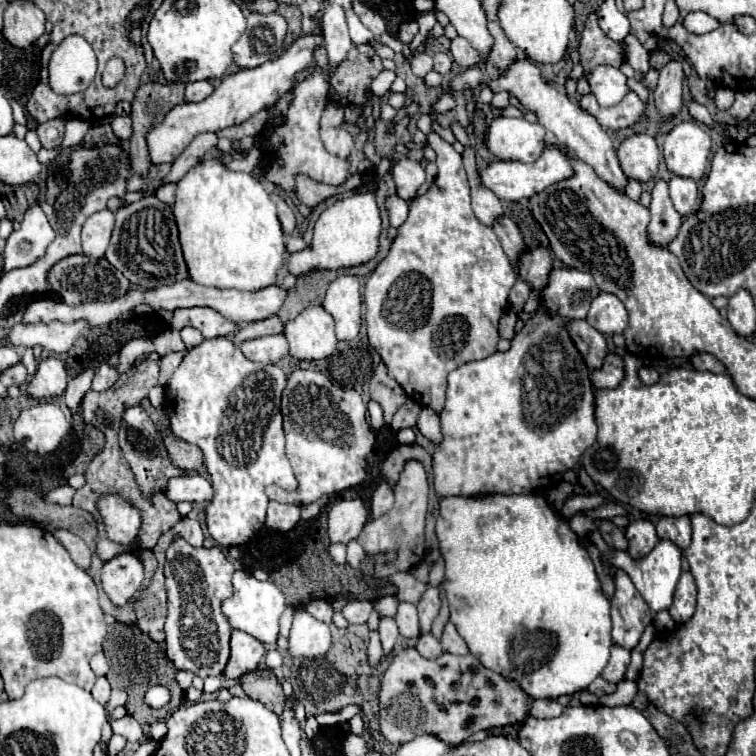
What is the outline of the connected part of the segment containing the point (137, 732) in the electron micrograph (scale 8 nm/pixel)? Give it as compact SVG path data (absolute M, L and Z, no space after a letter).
M130 716L130 718L120 718L120 720L110 718L110 726L112 726L114 734L124 736L128 742L140 742L142 736L144 736L140 724L138 724L132 716Z

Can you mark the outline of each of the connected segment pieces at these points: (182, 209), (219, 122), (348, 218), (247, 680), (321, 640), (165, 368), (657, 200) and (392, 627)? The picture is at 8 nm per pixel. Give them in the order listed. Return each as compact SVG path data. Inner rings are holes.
M222 158L200 160L176 184L176 202L172 210L180 230L180 244L188 264L188 272L194 282L202 286L244 290L260 290L274 284L276 272L286 260L284 234L276 216L276 206L256 178L246 172L232 172Z
M320 36L296 38L288 46L286 54L282 54L278 60L264 62L262 66L252 68L252 70L238 70L236 74L224 76L220 84L214 88L214 92L202 102L184 102L180 106L174 106L164 116L164 120L152 126L152 130L148 130L146 134L148 154L150 154L152 164L172 164L180 156L180 152L192 142L194 136L202 132L218 132L222 128L248 120L262 108L272 108L280 100L280 96L284 96L288 88L292 86L292 76L314 62L312 52L320 44L322 44Z
M366 190L346 196L320 214L320 218L314 224L314 236L310 246L290 254L286 264L288 272L300 278L312 270L340 270L366 264L378 254L380 234L382 234L382 218L380 208L376 204L376 192Z
M268 668L252 670L252 672L244 674L244 678L240 678L240 684L242 684L242 690L250 698L256 698L256 700L264 702L278 716L282 714L284 692L282 692L282 686L280 686L280 682L278 682L278 678L274 676L272 670L268 670Z
M306 610L296 612L292 628L290 628L290 638L288 638L288 652L292 656L320 656L326 654L330 648L330 624L314 618Z
M166 354L166 356L162 356L162 360L160 360L160 378L158 378L158 384L160 384L162 388L166 388L166 384L170 382L170 376L172 376L174 366L176 366L176 364L172 364L170 360L172 360L172 354Z
M656 180L654 188L652 188L650 214L652 214L652 220L648 226L648 238L658 246L670 244L674 240L674 236L678 234L682 216L672 206L666 180Z
M380 618L380 638L382 638L382 648L384 654L390 654L396 646L396 638L398 638L398 628L396 628L396 620L394 618Z

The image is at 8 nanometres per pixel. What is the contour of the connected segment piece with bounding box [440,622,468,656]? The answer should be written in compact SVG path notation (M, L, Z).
M450 622L444 628L444 634L440 638L440 644L442 644L444 652L448 652L448 654L462 654L462 656L468 654L466 642L460 638L460 634L456 632L456 628Z

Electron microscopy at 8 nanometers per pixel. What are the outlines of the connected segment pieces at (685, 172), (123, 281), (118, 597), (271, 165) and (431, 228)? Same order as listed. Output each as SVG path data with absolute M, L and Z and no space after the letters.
M696 120L676 124L662 146L668 170L678 176L700 180L708 164L710 146L712 140L704 124Z
M86 254L68 256L58 262L50 272L48 280L52 290L56 290L68 306L80 306L84 302L112 302L112 298L120 298L130 290L128 278L120 274L106 258L88 258Z
M124 550L102 568L102 588L116 606L132 600L144 580L144 564L134 550Z
M316 70L310 78L302 80L294 90L294 100L288 108L288 114L284 114L284 122L280 126L272 126L268 130L268 124L262 134L258 134L260 140L260 152L262 158L268 158L268 164L264 168L264 178L276 184L284 192L296 192L296 178L298 174L310 176L312 180L340 186L350 176L350 160L348 158L336 158L334 154L328 154L324 148L320 134L318 134L318 122L322 116L322 108L328 104L328 92L326 92L326 80L320 70Z
M436 132L428 134L428 144L438 154L438 176L424 196L410 202L408 220L398 228L398 238L392 242L388 256L366 280L364 304L370 346L380 354L388 374L404 388L410 400L440 412L446 400L446 376L466 362L498 352L498 320L508 308L508 292L518 274L494 230L484 226L472 212L462 156Z

